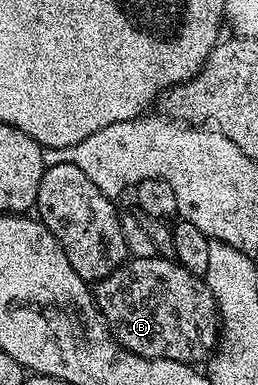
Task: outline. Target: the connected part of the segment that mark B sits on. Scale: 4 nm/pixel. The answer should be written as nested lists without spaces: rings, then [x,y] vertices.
[[[155,255],[150,258],[133,256],[124,265],[106,278],[95,281],[96,305],[106,318],[112,337],[128,352],[138,354],[147,360],[173,360],[193,366],[207,361],[213,355],[220,334],[220,312],[216,308],[214,294],[203,276],[190,274],[175,259]]]

